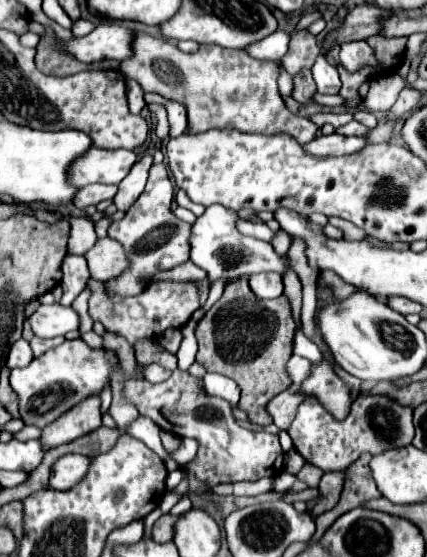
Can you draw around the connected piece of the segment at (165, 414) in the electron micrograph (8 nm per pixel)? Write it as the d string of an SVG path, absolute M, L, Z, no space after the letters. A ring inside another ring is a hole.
M175 370L173 376L161 384L151 384L145 380L127 380L123 386L123 396L137 406L141 416L149 416L159 428L169 428L175 436L195 438L199 442L197 458L189 466L181 466L183 480L175 492L185 494L189 490L189 474L207 486L217 486L223 482L259 480L265 476L275 476L283 470L283 450L275 434L263 430L247 430L239 426L233 416L231 404L223 398L209 396L205 392L203 380L191 376L189 372Z

